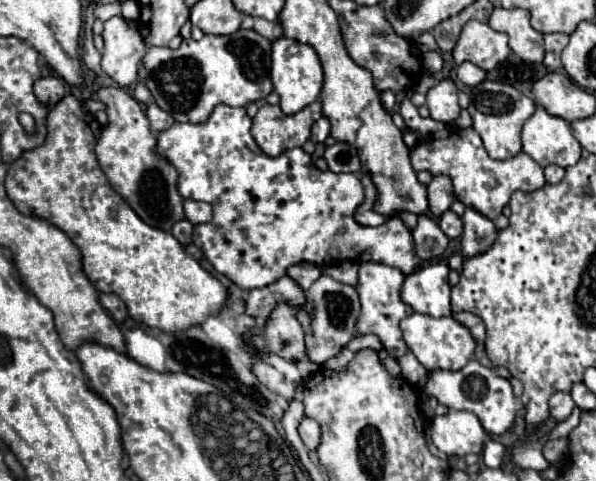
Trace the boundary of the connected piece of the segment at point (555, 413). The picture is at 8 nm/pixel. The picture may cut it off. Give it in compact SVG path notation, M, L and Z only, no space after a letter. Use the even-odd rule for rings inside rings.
M554 392L550 396L550 414L556 420L566 420L574 410L574 400L568 392Z

